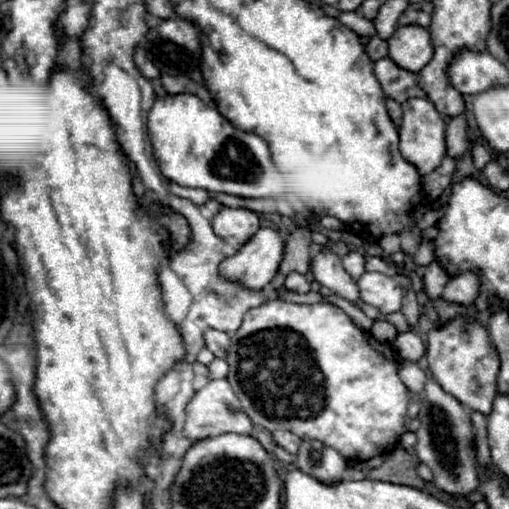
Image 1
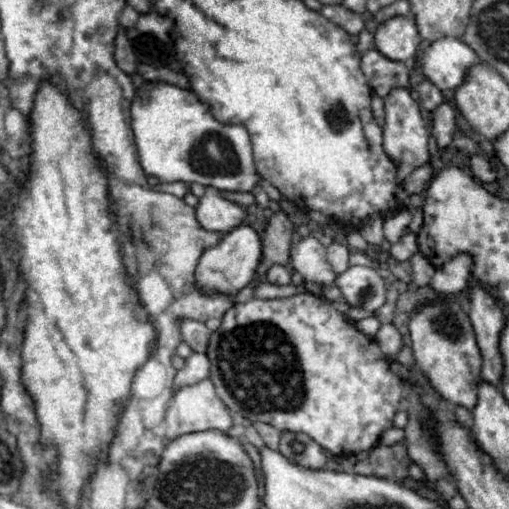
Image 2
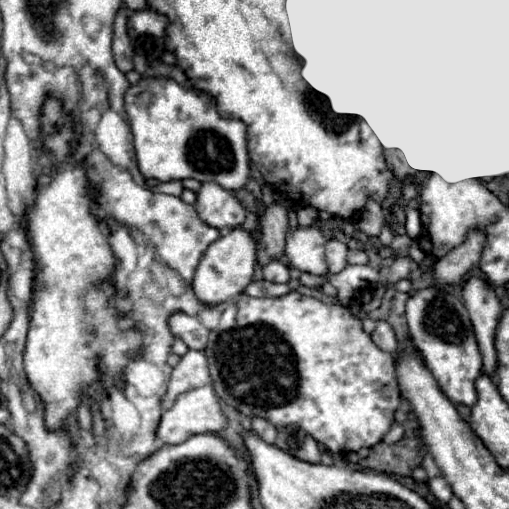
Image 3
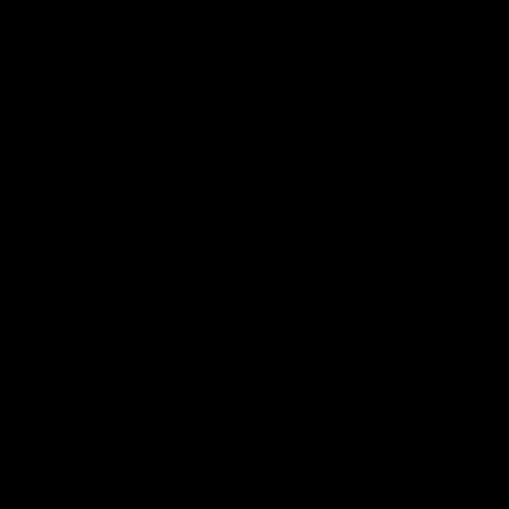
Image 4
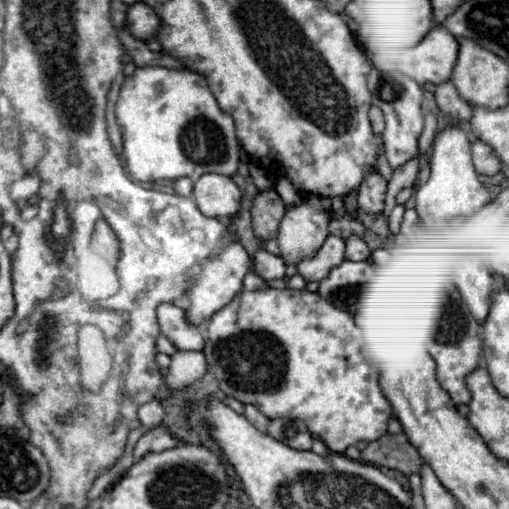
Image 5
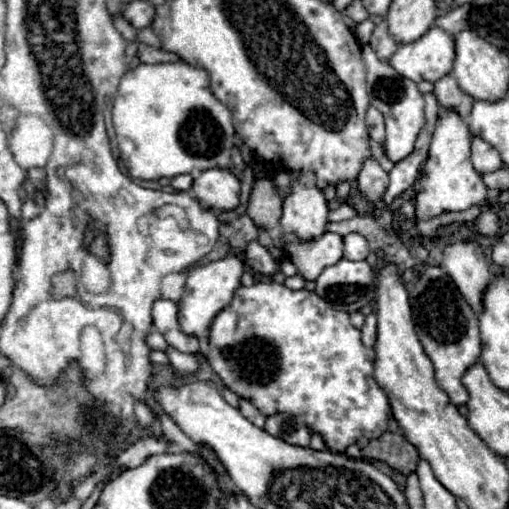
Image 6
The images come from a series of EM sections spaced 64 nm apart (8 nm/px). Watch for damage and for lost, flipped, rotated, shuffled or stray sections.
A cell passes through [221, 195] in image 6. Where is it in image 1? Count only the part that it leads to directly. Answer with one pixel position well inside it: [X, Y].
[229, 224]

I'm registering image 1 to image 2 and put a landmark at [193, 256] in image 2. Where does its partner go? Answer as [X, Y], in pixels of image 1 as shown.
[209, 260]

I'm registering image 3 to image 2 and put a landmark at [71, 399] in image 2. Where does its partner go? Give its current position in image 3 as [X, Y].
[71, 399]

